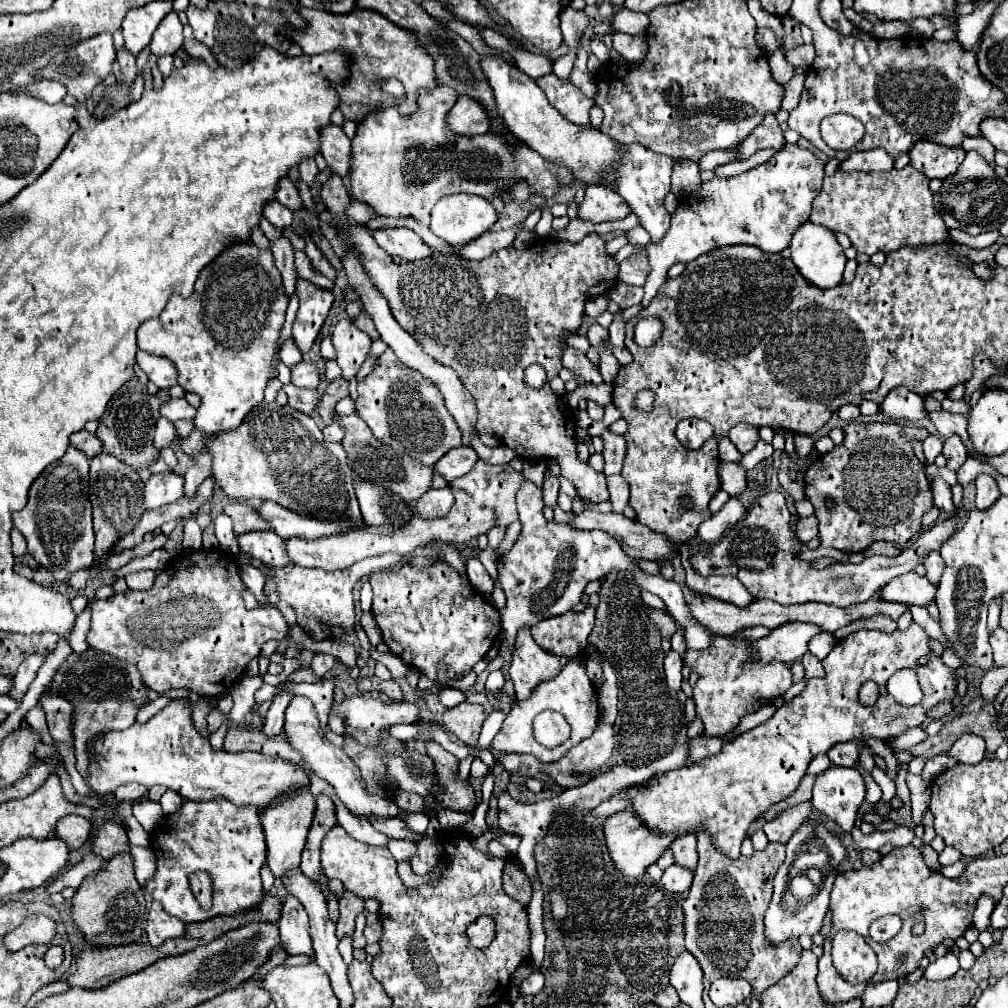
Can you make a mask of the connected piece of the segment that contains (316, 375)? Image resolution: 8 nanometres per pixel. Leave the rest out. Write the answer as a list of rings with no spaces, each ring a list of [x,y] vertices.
[[[300,362],[290,370],[292,370],[292,384],[298,388],[316,388],[320,384],[320,370],[314,364]]]

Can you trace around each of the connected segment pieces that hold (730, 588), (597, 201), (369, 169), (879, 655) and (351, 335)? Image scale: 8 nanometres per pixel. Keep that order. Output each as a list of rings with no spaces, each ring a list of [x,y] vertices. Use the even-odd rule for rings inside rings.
[[[686,568],[686,586],[702,596],[710,596],[722,602],[730,602],[736,606],[748,606],[752,602],[752,594],[744,586],[740,586],[738,578],[732,576],[698,576],[690,568]]]
[[[588,186],[586,196],[578,208],[578,218],[600,224],[600,222],[612,222],[612,220],[622,220],[630,214],[630,208],[626,200],[620,198],[614,190],[606,186]]]
[[[438,86],[434,92],[420,92],[420,110],[412,116],[402,116],[396,108],[368,114],[352,140],[352,198],[366,202],[386,218],[414,218],[418,224],[430,224],[432,206],[448,194],[476,194],[486,200],[498,192],[526,180],[532,194],[542,194],[546,200],[560,186],[574,182],[572,174],[548,162],[526,144],[510,146],[494,132],[476,138],[454,136],[446,126],[446,114],[454,104],[454,90]]]
[[[914,622],[904,632],[896,630],[886,634],[858,630],[844,640],[838,640],[830,654],[822,660],[826,670],[824,678],[810,678],[806,688],[796,698],[780,706],[770,720],[724,742],[720,754],[662,772],[646,784],[630,786],[628,808],[652,832],[682,836],[686,832],[708,830],[710,842],[718,852],[738,858],[740,844],[746,838],[750,824],[774,802],[780,802],[796,790],[814,756],[828,752],[838,742],[860,738],[896,738],[908,728],[920,726],[932,706],[954,698],[954,670],[944,666],[942,658],[934,656],[924,664],[920,662],[926,654],[932,654],[928,640],[930,636]],[[902,668],[916,670],[924,692],[922,702],[910,708],[900,706],[886,692],[888,678]],[[868,680],[878,684],[880,696],[872,706],[862,706],[858,702],[858,690]]]
[[[342,318],[332,332],[332,344],[336,348],[336,362],[342,368],[342,376],[348,380],[358,374],[362,358],[370,350],[370,336],[358,330],[350,318]]]

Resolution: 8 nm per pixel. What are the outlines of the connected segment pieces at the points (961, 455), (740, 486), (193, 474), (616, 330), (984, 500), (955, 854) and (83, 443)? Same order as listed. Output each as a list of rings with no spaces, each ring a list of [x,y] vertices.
[[[946,438],[944,440],[944,450],[942,454],[948,458],[948,468],[952,470],[960,470],[960,466],[964,464],[964,460],[968,458],[968,450],[964,446],[964,442],[960,442],[960,438]]]
[[[720,462],[720,482],[722,490],[730,496],[742,494],[746,490],[746,470],[740,462]]]
[[[200,452],[192,458],[192,466],[184,474],[184,496],[192,498],[192,494],[196,494],[198,486],[210,476],[210,466],[212,458],[206,452]]]
[[[620,308],[620,310],[614,312],[612,316],[614,316],[614,320],[612,320],[610,328],[608,328],[608,332],[610,332],[610,340],[612,340],[612,344],[614,344],[616,348],[624,348],[624,326],[626,326],[624,310]]]
[[[980,474],[976,480],[976,508],[978,510],[986,510],[988,506],[992,506],[996,502],[996,498],[1000,496],[998,484],[992,476],[988,474]]]
[[[946,846],[942,852],[940,852],[940,864],[942,866],[948,866],[948,864],[954,864],[962,858],[962,854],[958,850],[952,850],[950,846]]]
[[[86,430],[74,432],[72,438],[70,438],[70,446],[82,450],[88,458],[94,458],[96,454],[102,452],[102,442],[96,438],[96,434],[90,434]]]

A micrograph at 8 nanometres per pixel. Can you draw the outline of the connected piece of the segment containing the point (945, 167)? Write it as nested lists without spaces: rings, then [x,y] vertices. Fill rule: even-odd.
[[[916,142],[916,146],[912,146],[910,150],[910,162],[916,170],[924,172],[928,178],[948,178],[950,174],[954,174],[958,170],[958,166],[964,160],[964,150],[960,146],[956,148],[948,148],[948,146],[940,146],[936,142]]]

